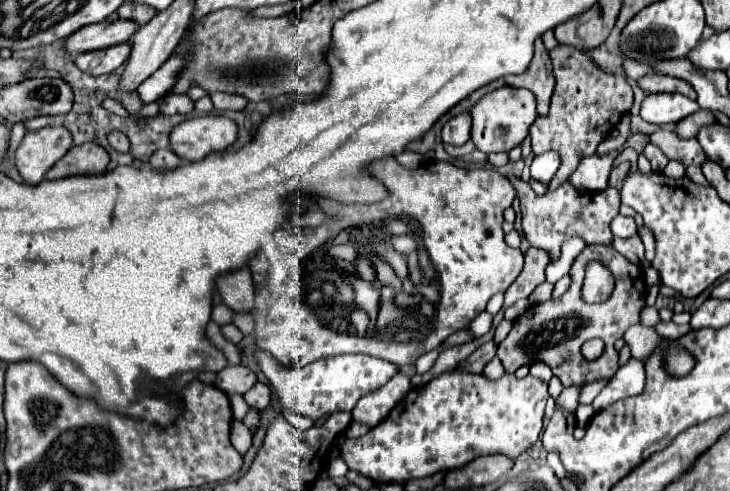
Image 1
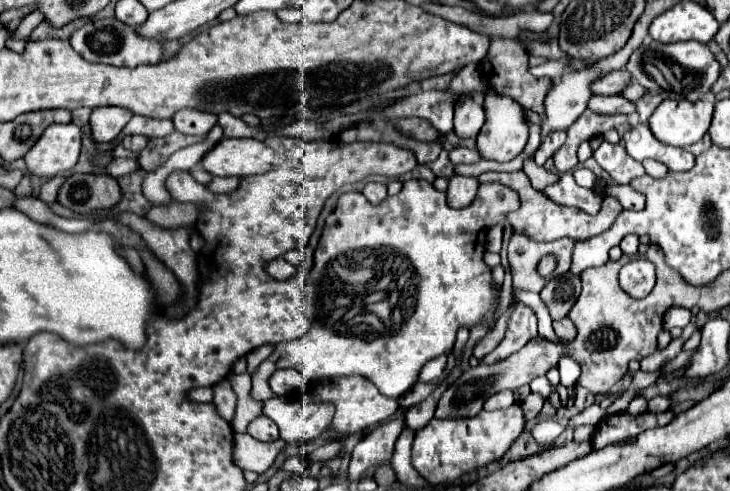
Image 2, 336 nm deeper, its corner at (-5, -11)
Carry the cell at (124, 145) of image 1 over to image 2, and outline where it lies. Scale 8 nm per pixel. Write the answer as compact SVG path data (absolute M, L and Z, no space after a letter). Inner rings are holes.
M125 136L123 138L123 146L129 148L131 152L135 152L135 154L139 154L147 146L147 142L149 140L145 136Z

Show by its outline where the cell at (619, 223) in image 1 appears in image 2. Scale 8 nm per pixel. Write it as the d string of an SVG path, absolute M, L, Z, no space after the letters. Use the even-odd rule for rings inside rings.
M629 234L629 236L625 236L623 240L621 240L621 250L623 253L629 254L629 256L638 254L639 247L639 236L635 236L635 234Z

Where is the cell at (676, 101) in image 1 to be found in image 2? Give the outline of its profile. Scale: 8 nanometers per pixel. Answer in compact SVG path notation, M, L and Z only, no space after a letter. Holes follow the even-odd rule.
M663 100L649 118L653 136L669 146L691 146L703 138L713 114L711 100Z

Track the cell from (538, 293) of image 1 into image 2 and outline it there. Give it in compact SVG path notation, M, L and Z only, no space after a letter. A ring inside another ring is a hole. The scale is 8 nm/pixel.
M561 276L561 278L553 278L543 288L541 298L547 304L551 318L559 320L569 314L579 292L581 292L581 280L577 276Z

